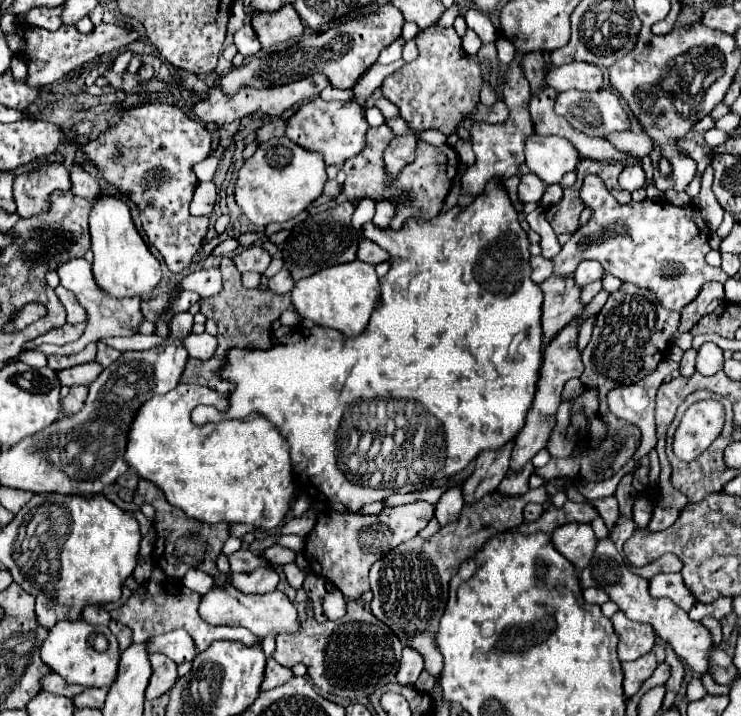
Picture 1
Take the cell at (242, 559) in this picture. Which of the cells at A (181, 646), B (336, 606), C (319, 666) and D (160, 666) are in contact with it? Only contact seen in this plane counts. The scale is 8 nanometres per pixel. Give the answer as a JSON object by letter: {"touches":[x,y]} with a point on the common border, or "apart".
{"A":"apart","B":"apart","C":"apart","D":"apart"}

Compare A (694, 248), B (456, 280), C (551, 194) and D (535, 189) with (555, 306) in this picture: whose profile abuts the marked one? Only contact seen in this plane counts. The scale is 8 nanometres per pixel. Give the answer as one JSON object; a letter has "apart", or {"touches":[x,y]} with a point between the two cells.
{"A":{"touches":[562,277]},"B":{"touches":[541,314]},"C":"apart","D":"apart"}

